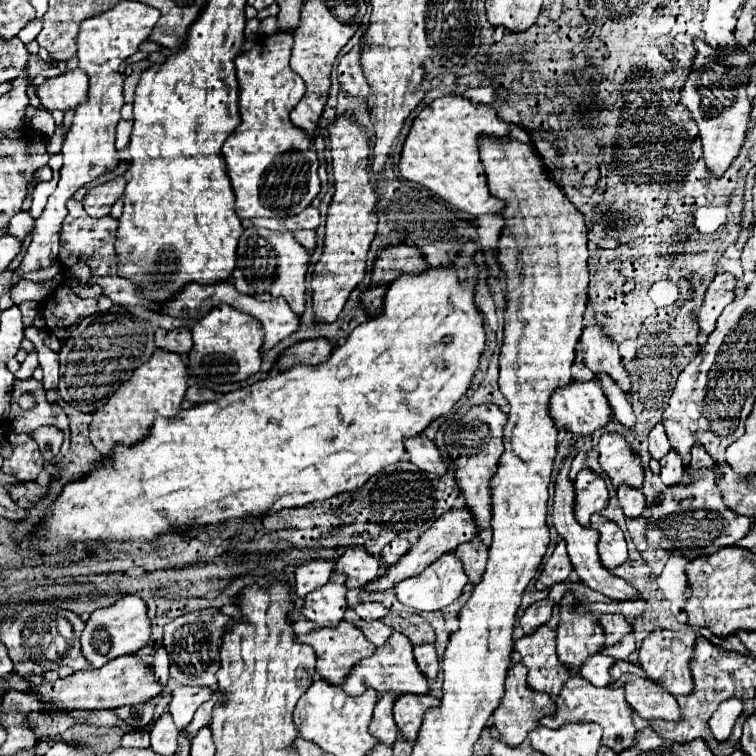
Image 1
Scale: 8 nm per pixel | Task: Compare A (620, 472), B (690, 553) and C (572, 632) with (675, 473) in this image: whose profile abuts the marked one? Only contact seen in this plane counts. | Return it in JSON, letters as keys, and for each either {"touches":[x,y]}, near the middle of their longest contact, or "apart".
{"A":"apart","B":{"touches":[677,485]},"C":"apart"}

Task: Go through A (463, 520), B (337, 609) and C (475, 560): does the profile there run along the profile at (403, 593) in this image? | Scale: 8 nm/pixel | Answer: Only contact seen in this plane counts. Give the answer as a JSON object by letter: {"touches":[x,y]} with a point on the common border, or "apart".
{"A":{"touches":[423,569]},"B":"apart","C":{"touches":[461,566]}}

